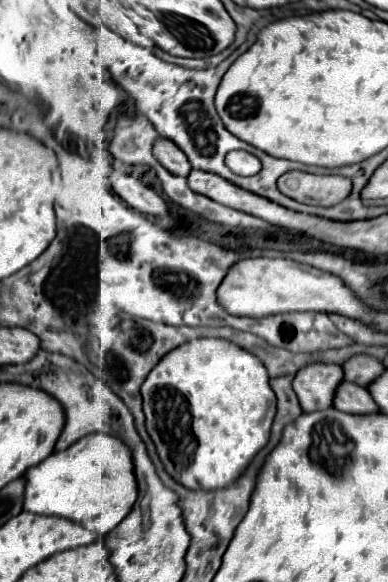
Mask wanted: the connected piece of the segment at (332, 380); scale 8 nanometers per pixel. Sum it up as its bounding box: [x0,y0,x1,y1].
[293,364,343,412]

